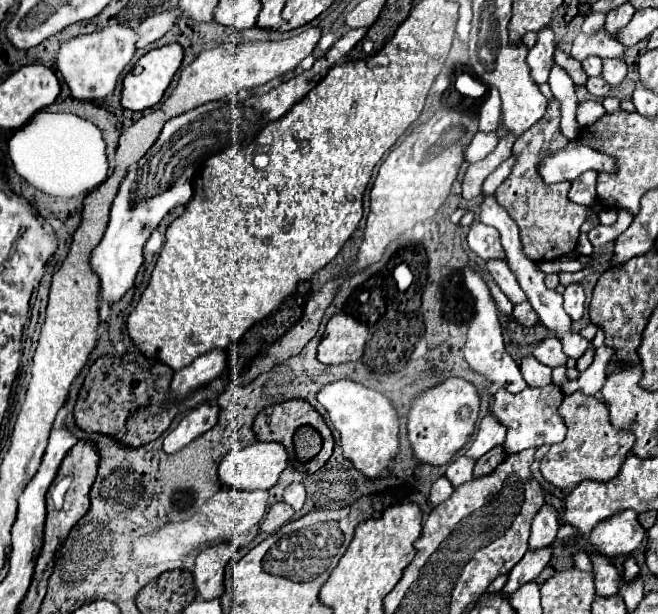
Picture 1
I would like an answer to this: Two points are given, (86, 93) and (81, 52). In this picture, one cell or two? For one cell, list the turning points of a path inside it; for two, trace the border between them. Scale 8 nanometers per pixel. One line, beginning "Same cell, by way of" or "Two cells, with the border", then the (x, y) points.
Same cell, by way of (87, 73)

